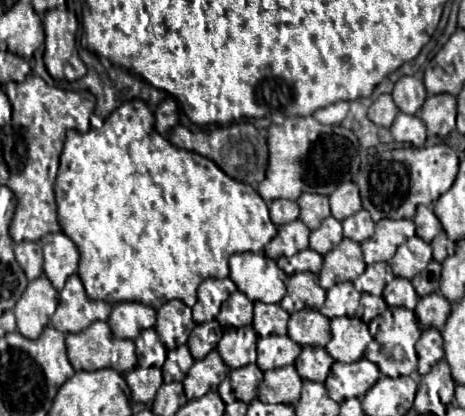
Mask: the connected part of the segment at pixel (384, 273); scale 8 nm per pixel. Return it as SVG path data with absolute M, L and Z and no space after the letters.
M378 262L368 265L365 272L353 284L359 290L361 296L371 294L371 296L383 298L382 293L385 284L394 277L391 267L386 262Z

